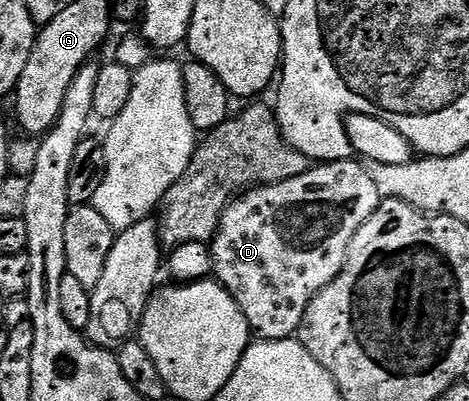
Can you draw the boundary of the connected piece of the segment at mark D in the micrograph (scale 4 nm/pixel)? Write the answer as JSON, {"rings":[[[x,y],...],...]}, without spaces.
{"rings":[[[341,159],[338,163],[309,166],[306,173],[284,179],[281,183],[265,183],[251,188],[228,204],[220,218],[216,238],[210,244],[211,274],[215,282],[222,284],[230,297],[234,297],[253,336],[267,341],[290,339],[299,332],[308,302],[342,273],[354,233],[362,229],[381,202],[378,185],[370,181],[367,166],[360,161]]]}

